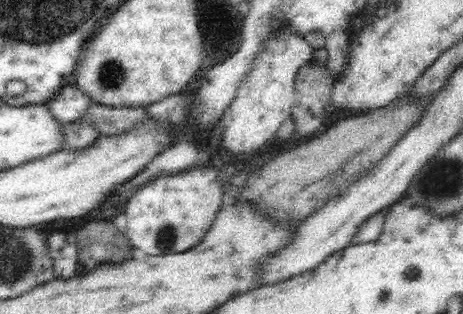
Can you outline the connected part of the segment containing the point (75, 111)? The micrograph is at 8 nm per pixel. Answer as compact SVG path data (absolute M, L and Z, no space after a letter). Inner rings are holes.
M75 85L64 87L46 104L57 122L67 125L83 118L93 101Z

